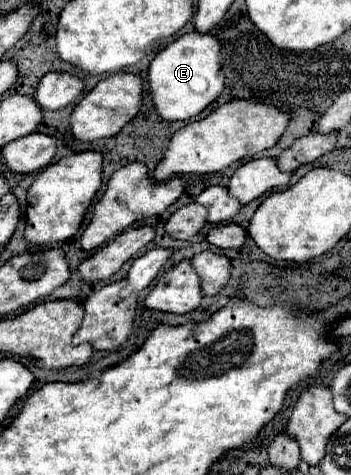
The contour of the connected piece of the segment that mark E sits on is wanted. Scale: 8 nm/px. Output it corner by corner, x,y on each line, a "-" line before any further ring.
183,34
165,46
149,64
147,72
149,96
157,116
165,122
191,120
205,110
223,90
225,74
221,62
221,46
211,34

